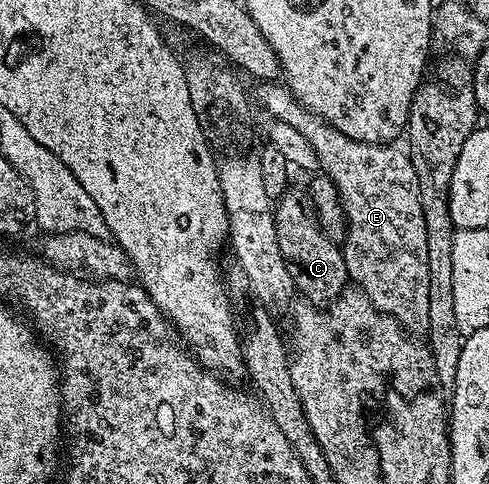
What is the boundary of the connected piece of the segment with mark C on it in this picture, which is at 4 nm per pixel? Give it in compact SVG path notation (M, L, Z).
M289 189L275 204L276 236L282 257L293 278L295 290L304 294L309 304L321 309L328 306L332 300L346 290L350 280L343 260L341 244L330 241L322 233L318 225L318 217L314 213L314 205L310 201L307 190Z

